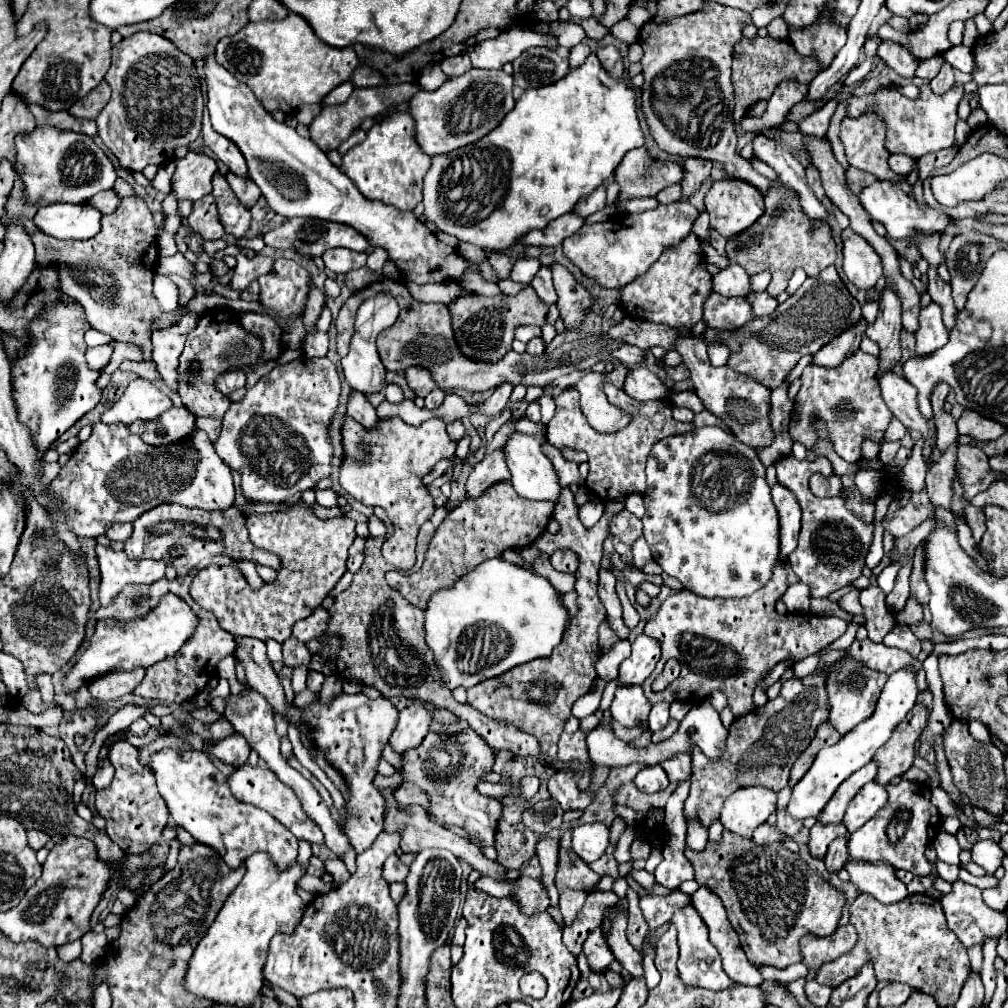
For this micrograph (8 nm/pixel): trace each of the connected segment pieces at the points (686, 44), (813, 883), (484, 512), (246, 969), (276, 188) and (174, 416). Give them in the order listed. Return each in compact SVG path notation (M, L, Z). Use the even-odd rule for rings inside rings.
M706 2L702 10L686 14L686 16L676 16L672 20L660 20L660 16L650 18L640 30L640 46L644 48L644 58L642 58L642 74L646 78L642 86L642 110L646 114L650 132L658 146L666 150L668 154L680 154L680 156L694 156L694 158L704 158L704 160L718 160L722 162L732 178L742 178L750 184L754 184L762 194L768 192L770 180L760 176L756 170L752 170L750 162L742 158L736 150L736 122L732 118L732 108L734 108L734 88L732 88L732 52L734 46L744 38L742 30L752 22L750 14L740 12L736 8L728 8L716 2ZM696 90L696 108L690 116L676 116L680 112L680 104L690 100L692 92Z
M724 830L720 844L708 842L704 852L692 852L690 848L686 848L686 856L696 868L696 882L700 886L708 886L722 898L724 908L728 912L728 920L738 932L740 944L752 964L772 964L776 968L796 964L800 962L798 942L804 934L812 932L816 936L830 936L838 928L838 920L846 906L846 894L834 888L822 876L814 874L812 868L800 858L800 854L790 852L780 842L762 848L756 846L752 840L740 838L734 832Z
M500 482L496 486L492 484L484 494L478 496L478 500L464 500L460 506L448 512L444 522L438 526L418 572L412 572L410 576L388 572L386 580L392 588L400 590L400 594L410 604L424 610L428 608L432 592L450 588L456 580L460 580L460 576L466 576L484 560L496 558L508 548L530 546L546 530L546 522L550 522L552 512L554 502L534 502L520 498L510 482Z
M266 852L252 854L246 860L246 874L236 890L228 896L214 924L194 950L188 964L184 986L202 998L210 998L216 1004L250 1006L262 988L264 958L268 956L268 944L276 932L294 932L304 916L304 902L298 896L298 880L306 874L298 862L290 864L284 872L268 860Z
M214 54L206 56L206 82L208 82L208 104L212 128L222 136L230 138L248 162L248 176L258 184L268 206L286 216L322 218L354 226L364 234L372 246L388 250L390 260L398 264L404 280L418 284L458 280L468 266L454 246L440 242L412 212L400 212L388 204L368 200L356 188L356 184L334 166L324 152L310 140L302 138L294 128L284 122L276 122L256 100L252 90L238 82L228 70L216 64Z
M170 408L156 420L134 422L128 426L132 434L138 434L146 444L172 444L186 438L194 428L194 414L186 408Z

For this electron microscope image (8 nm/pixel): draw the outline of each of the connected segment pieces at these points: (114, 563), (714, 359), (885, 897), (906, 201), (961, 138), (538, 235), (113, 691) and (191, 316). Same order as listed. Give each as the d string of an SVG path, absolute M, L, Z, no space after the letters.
M96 546L96 556L102 572L102 606L112 604L126 584L154 584L164 578L166 564L162 560L130 560L124 552L116 552L110 546Z
M708 346L708 356L712 366L726 366L728 360L728 348L726 346Z
M860 860L846 862L844 870L850 874L850 882L866 894L872 894L882 904L894 904L908 896L906 884L896 876L892 864L868 864Z
M876 180L872 186L866 186L860 192L858 200L864 206L864 210L870 214L872 220L878 220L886 226L886 230L892 238L908 238L908 236L912 236L914 230L924 232L924 234L930 234L930 232L940 232L942 234L946 230L946 224L952 222L952 218L946 216L944 212L934 210L930 206L920 206L912 198L912 194L902 192L894 182L886 182L886 180Z
M959 119L956 124L955 131L957 140L954 146L959 149L966 142L965 139L968 138L971 129L968 126L967 122Z
M570 212L570 214L564 214L564 216L556 218L556 220L552 220L544 230L532 230L532 232L524 234L520 238L520 242L522 244L540 246L540 248L544 248L544 246L558 246L558 244L562 244L564 238L572 236L574 232L578 232L582 224L584 224L584 220Z
M134 668L132 672L124 670L124 672L112 672L110 676L102 676L97 680L88 684L89 692L92 698L100 700L102 704L108 704L124 694L130 694L136 684L140 684L140 680L144 680L144 670L146 668Z
M188 312L184 318L170 328L154 330L152 332L152 346L154 346L154 364L160 376L164 378L166 386L178 396L178 356L184 348L184 340L188 332L196 326L198 314Z

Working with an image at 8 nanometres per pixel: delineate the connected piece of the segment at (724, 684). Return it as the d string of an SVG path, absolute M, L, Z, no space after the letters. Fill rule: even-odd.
M778 564L770 582L748 598L702 598L688 590L668 596L656 616L646 622L644 634L656 636L662 642L662 658L678 658L682 672L666 690L658 694L650 688L650 682L656 678L654 672L642 684L646 698L652 704L660 700L674 702L676 696L680 700L704 700L712 690L720 688L728 694L728 704L736 718L752 712L752 694L756 682L766 674L766 670L782 660L802 660L820 652L824 646L840 638L848 626L840 618L822 618L816 614L776 614L774 604L786 588L788 570L786 564Z

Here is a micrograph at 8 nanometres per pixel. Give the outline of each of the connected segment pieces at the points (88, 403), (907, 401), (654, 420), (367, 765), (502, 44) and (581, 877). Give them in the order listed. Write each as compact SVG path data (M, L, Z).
M52 304L44 314L46 316L36 318L28 326L32 342L26 356L12 362L12 386L18 416L34 432L40 456L44 456L52 442L78 418L90 412L102 396L102 392L96 388L96 378L100 372L90 370L84 360L84 332L90 328L84 310L74 304Z
M888 370L878 378L878 384L882 388L882 398L892 410L892 414L908 428L908 430L920 430L924 436L932 436L928 446L924 448L924 456L930 456L930 444L934 442L934 422L924 420L916 406L916 388L898 376L896 372Z
M606 386L604 394L608 396L610 404L614 404L618 410L622 410L624 414L630 414L630 424L614 434L600 434L596 432L586 416L582 414L580 404L570 404L570 394L576 396L576 388L568 388L564 390L560 396L556 396L556 414L554 418L548 422L548 432L546 432L546 440L556 446L570 446L570 448L578 448L584 450L588 454L588 462L590 462L590 474L588 474L588 488L602 500L608 502L608 498L616 498L622 492L638 492L644 494L644 484L646 484L646 474L644 474L644 464L648 458L648 452L652 450L652 446L668 436L676 436L682 432L690 432L694 430L694 424L682 424L672 420L672 404L668 400L656 400L656 402L638 402L632 400L624 390L614 388L614 386Z
M340 694L330 706L316 702L310 708L304 708L302 718L312 726L312 742L326 752L330 764L344 774L350 786L350 802L346 802L346 806L352 814L352 820L344 826L344 832L350 836L354 850L360 854L382 832L384 798L372 784L372 778L376 776L382 748L396 728L398 710L388 698L382 696L372 700L364 694Z
M514 26L500 32L496 38L470 46L472 68L502 68L506 62L514 62L530 46L558 46L558 36Z
M566 828L560 838L560 862L556 872L556 888L564 892L566 888L572 890L590 890L600 876L580 860L580 856L572 856L572 828Z

